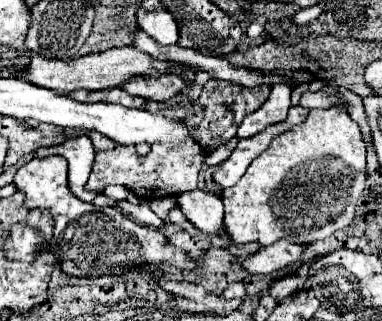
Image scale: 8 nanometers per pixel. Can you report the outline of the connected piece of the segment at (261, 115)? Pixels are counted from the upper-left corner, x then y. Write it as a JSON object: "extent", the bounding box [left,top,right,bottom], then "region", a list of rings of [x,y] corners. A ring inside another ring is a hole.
{"extent":[237,84,291,138],"region":[[[287,84],[271,86],[271,96],[267,98],[267,102],[243,120],[243,124],[237,130],[237,136],[249,138],[249,136],[255,136],[257,132],[265,130],[271,124],[283,122],[287,118],[287,110],[291,106],[289,98],[291,98],[291,88]]]}

